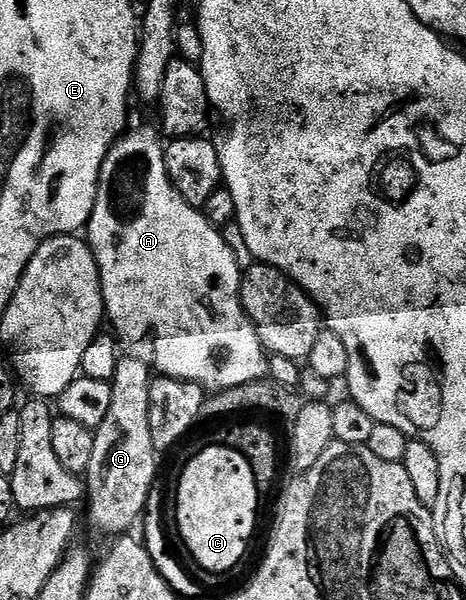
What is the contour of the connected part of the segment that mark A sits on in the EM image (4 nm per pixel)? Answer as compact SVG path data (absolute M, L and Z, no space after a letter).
M129 127L127 131L117 139L116 143L112 145L112 148L108 152L108 156L104 159L104 165L100 171L101 185L108 186L108 184L114 183L115 180L123 174L124 167L126 167L131 160L136 160L139 156L144 156L144 189L140 192L140 209L137 210L136 217L134 217L133 220L123 220L123 218L116 213L115 202L112 201L107 194L97 196L94 210L88 216L86 239L98 264L100 290L102 292L102 298L104 299L104 315L107 323L109 325L112 323L113 329L111 328L111 331L115 333L121 341L140 340L147 332L152 332L153 357L151 356L151 359L154 361L155 371L159 373L161 377L168 377L174 380L189 380L191 383L200 384L201 387L209 393L221 392L230 386L242 386L246 382L265 379L265 377L269 375L270 356L269 353L264 351L264 343L258 338L256 328L250 322L250 318L247 314L244 313L244 307L240 301L240 278L242 270L236 261L236 251L224 241L223 231L209 222L201 209L190 206L190 202L186 202L186 198L182 198L182 194L178 194L178 190L170 182L168 171L166 170L161 133L157 131L155 127L153 128L154 129L131 129L131 127Z

